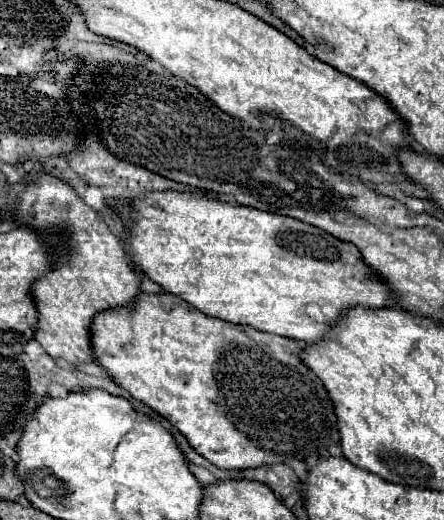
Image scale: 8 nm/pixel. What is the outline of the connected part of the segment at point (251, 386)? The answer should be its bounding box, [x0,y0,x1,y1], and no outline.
[91,293,341,469]

